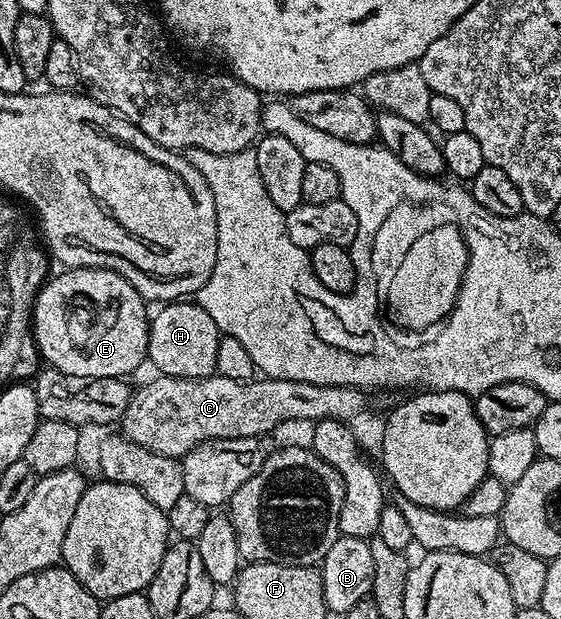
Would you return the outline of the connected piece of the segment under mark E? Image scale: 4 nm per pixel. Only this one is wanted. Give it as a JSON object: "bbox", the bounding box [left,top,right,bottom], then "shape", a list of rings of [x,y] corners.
{"bbox":[34,268,150,382],"shape":[[[69,268],[54,276],[37,292],[34,305],[34,335],[39,359],[58,369],[66,378],[81,376],[84,382],[129,377],[148,354],[150,311],[144,297],[130,286],[130,282],[126,282],[126,278],[105,268]]]}

